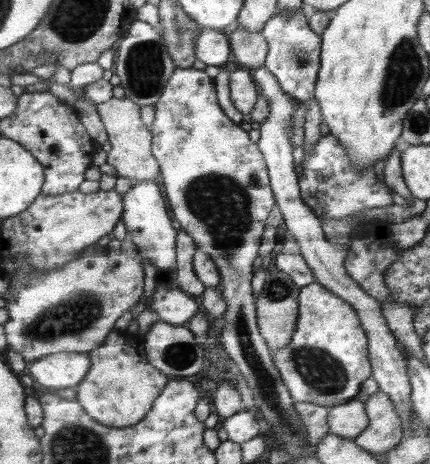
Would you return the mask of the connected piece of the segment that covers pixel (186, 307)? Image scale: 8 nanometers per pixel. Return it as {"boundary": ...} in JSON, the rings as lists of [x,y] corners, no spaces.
{"boundary":[[[157,290],[150,310],[157,313],[161,321],[185,325],[200,309],[198,299],[184,291]]]}

